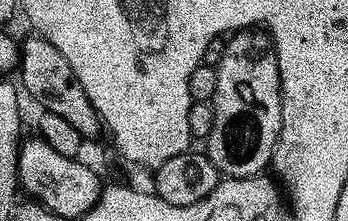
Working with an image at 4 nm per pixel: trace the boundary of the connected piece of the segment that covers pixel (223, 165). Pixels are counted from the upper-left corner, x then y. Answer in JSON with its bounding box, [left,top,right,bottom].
[207,32,283,178]

